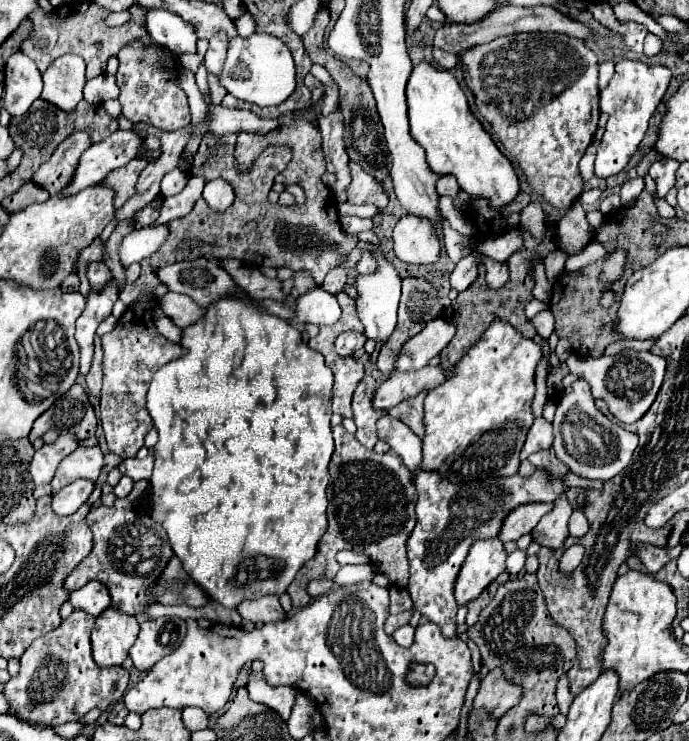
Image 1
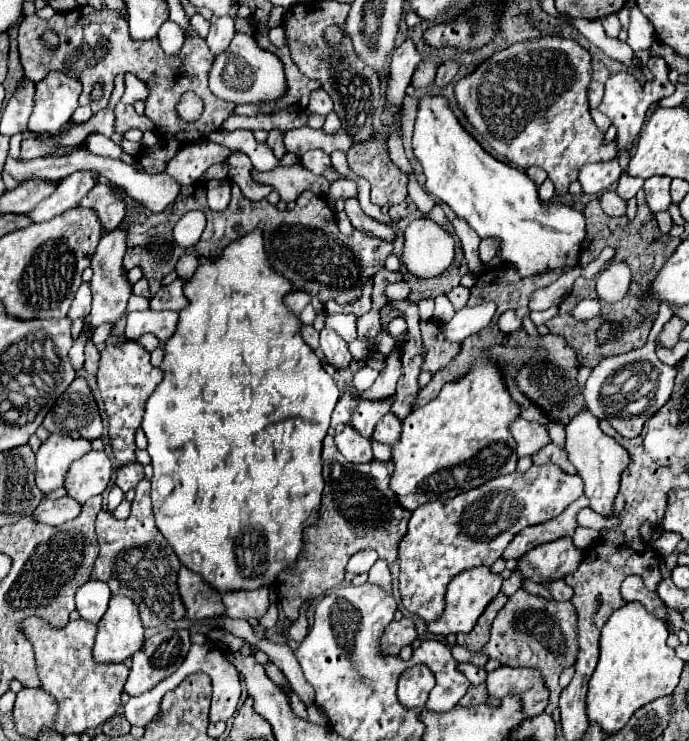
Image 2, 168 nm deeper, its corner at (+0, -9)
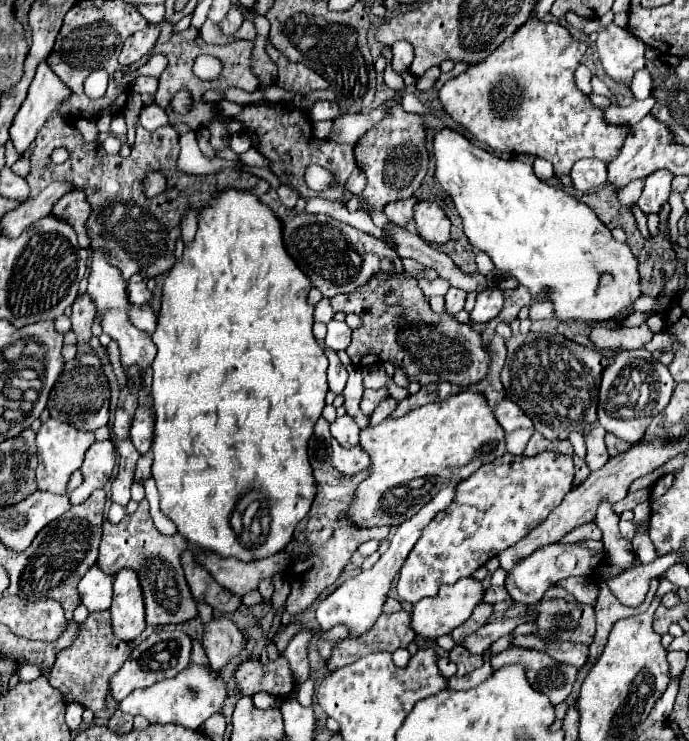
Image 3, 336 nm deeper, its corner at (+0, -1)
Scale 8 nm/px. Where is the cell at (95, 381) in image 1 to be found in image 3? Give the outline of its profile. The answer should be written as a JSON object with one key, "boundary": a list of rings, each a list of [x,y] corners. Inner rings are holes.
{"boundary":[[[82,293],[74,305],[72,305],[72,329],[78,337],[78,343],[80,345],[86,345],[92,337],[92,321],[94,321],[94,315],[96,315],[96,305],[92,303],[92,297],[88,297],[88,293]]]}

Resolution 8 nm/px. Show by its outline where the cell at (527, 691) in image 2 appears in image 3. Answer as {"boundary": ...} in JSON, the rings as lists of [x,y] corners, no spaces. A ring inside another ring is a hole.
{"boundary":[[[508,647],[506,651],[492,655],[490,663],[492,663],[492,669],[498,669],[510,663],[522,663],[526,667],[530,685],[536,691],[548,695],[554,705],[568,699],[578,675],[576,667],[558,663],[544,651],[522,649],[522,647]]]}

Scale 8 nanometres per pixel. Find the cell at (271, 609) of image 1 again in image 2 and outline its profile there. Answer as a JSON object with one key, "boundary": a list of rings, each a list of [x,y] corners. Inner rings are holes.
{"boundary":[[[262,587],[258,591],[238,591],[238,593],[226,593],[222,597],[226,605],[226,615],[230,619],[250,619],[250,617],[264,617],[268,611],[268,587]]]}

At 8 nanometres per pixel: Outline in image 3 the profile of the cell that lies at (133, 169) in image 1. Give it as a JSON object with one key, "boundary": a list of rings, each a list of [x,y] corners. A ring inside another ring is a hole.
{"boundary":[[[70,191],[64,197],[60,197],[60,201],[56,201],[56,205],[52,207],[52,215],[60,217],[64,221],[68,221],[78,235],[78,245],[88,249],[90,247],[90,239],[86,233],[86,219],[90,215],[90,205],[84,197],[82,191]]]}

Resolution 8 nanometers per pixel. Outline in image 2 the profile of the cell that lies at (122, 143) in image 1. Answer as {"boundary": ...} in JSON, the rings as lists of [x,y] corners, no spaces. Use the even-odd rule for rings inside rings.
{"boundary":[[[76,171],[64,177],[58,189],[48,199],[38,203],[28,215],[32,217],[34,223],[42,223],[72,207],[78,207],[78,201],[84,195],[88,195],[88,191],[96,185],[96,177],[98,173],[92,173],[92,171]]]}

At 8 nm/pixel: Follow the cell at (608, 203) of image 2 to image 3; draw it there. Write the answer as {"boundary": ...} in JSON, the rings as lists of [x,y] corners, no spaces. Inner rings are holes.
{"boundary":[[[636,179],[636,181],[632,181],[630,185],[626,185],[626,187],[618,193],[618,201],[620,201],[622,205],[630,205],[630,207],[632,207],[632,205],[640,199],[642,189],[644,189],[644,181],[642,181],[642,179]]]}

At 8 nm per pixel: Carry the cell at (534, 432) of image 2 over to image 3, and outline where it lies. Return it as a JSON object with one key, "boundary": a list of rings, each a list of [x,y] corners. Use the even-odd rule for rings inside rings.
{"boundary":[[[504,399],[494,407],[494,417],[506,433],[512,433],[516,429],[534,429],[530,417],[526,417],[524,411],[510,399]]]}

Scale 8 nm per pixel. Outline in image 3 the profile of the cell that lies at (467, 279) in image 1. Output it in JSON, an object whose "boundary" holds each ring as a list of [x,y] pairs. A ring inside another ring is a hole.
{"boundary":[[[450,287],[448,295],[446,295],[446,313],[448,315],[460,313],[464,309],[464,301],[466,301],[466,293],[456,287]]]}

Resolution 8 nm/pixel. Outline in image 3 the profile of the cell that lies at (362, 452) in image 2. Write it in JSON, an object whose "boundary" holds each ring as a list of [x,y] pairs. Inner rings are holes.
{"boundary":[[[332,441],[332,465],[342,477],[354,477],[370,465],[370,457],[360,445],[344,449],[338,441]]]}

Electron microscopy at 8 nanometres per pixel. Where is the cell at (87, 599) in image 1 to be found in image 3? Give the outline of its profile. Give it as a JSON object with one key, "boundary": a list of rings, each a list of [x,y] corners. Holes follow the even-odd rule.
{"boundary":[[[94,565],[82,577],[78,593],[88,611],[106,611],[112,603],[112,577]]]}

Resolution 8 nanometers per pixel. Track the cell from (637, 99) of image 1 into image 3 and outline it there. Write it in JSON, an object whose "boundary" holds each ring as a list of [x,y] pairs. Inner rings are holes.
{"boundary":[[[580,159],[570,171],[572,187],[580,193],[588,193],[606,183],[606,163],[598,159]]]}

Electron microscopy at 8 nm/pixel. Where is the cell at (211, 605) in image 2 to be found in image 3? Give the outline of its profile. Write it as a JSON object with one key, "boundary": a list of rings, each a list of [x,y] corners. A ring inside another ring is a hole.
{"boundary":[[[189,548],[184,549],[180,557],[182,557],[182,569],[186,575],[186,581],[196,601],[204,601],[212,605],[216,613],[234,613],[242,605],[242,597],[236,597],[234,593],[218,585],[212,579],[212,575],[194,561],[194,555]]]}

